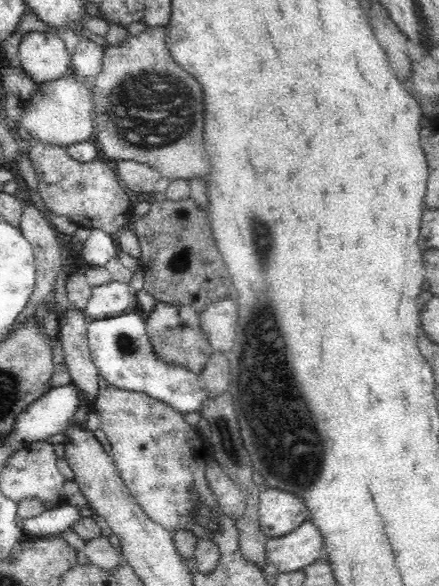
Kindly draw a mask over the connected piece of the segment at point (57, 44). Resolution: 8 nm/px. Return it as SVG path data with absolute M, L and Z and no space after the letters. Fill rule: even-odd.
M28 32L18 46L16 64L36 82L54 82L68 74L72 54L66 52L64 42L50 32Z

